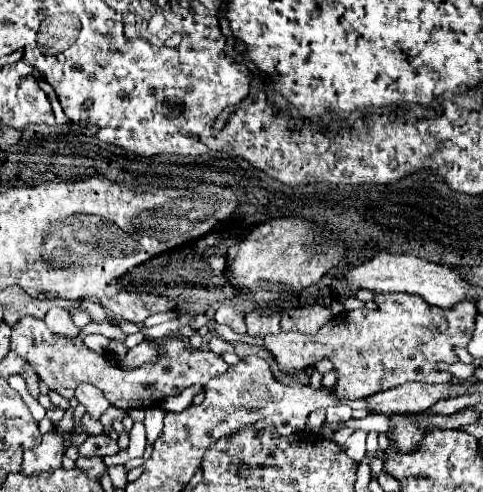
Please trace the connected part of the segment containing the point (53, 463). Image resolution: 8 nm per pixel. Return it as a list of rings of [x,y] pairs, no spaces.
[[[57,431],[45,433],[43,443],[35,449],[25,451],[23,455],[23,473],[25,475],[39,475],[45,471],[53,471],[61,467],[63,459],[63,439]]]

